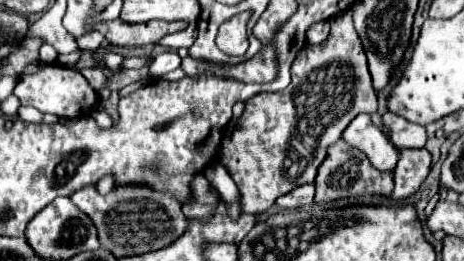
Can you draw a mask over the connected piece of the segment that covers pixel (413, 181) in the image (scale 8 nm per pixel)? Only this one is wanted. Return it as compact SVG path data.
M401 150L399 162L395 166L395 190L393 198L407 198L419 190L421 182L427 178L431 170L431 154L429 150Z

